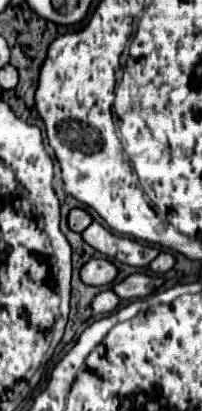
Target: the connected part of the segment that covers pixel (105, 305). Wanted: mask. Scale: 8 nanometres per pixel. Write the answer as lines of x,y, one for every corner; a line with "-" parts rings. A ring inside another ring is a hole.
112,289
102,291
102,293
100,293
100,295
96,295
96,299
92,301
92,309
94,309
94,313
96,313
96,315
112,313
118,305
120,305
120,297
118,297

